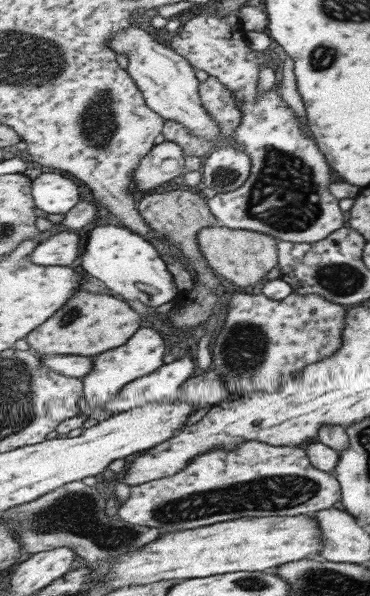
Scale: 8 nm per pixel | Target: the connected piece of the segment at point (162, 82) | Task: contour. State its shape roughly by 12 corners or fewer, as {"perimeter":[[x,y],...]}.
{"perimeter":[[136,24],[110,47],[147,106],[218,148],[246,150],[203,107],[195,67]]}

